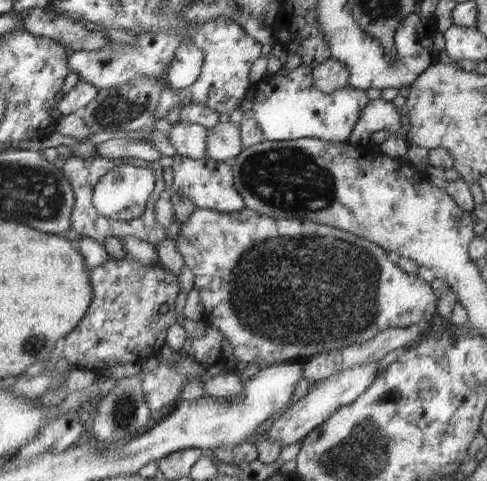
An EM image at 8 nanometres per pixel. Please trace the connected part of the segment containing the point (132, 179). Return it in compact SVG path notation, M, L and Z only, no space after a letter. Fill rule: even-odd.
M132 162L116 166L102 176L93 187L93 205L103 217L117 221L130 221L143 215L146 203L156 185L154 170L151 167L136 167Z

